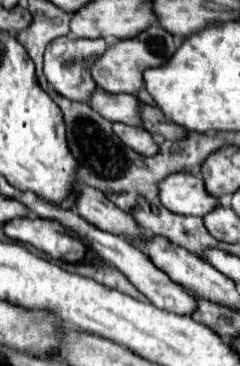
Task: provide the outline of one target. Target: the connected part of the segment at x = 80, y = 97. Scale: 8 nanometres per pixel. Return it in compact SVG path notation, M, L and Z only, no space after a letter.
M72 34L54 38L48 44L46 52L44 52L44 74L46 74L46 80L54 86L54 90L58 94L66 96L68 100L74 100L74 102L90 100L92 92L96 90L96 84L94 84L94 80L90 76L90 68L92 68L94 60L98 60L104 54L104 48L108 48L104 38L88 40L88 38L76 38Z

